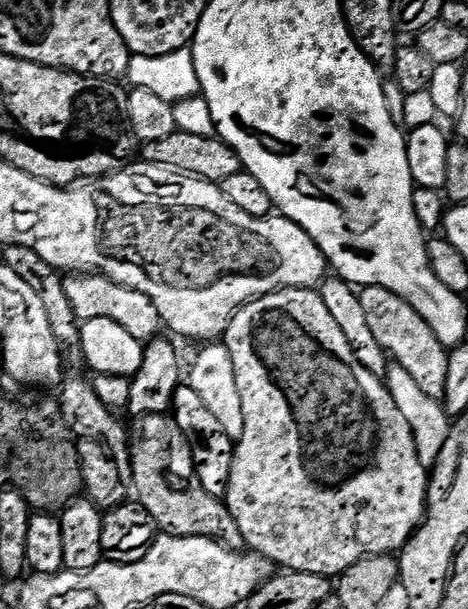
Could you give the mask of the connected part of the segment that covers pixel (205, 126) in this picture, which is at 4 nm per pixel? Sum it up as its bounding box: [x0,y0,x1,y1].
[127,46,216,137]

